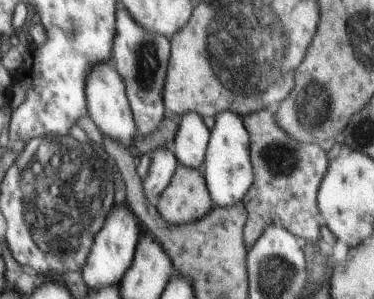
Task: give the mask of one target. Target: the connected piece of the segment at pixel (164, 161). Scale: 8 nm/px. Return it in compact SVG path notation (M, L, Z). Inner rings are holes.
M152 148L152 152L148 152L148 158L149 167L146 176L142 178L142 190L146 200L156 206L159 194L168 186L178 160L166 148Z

